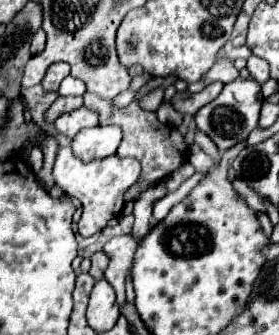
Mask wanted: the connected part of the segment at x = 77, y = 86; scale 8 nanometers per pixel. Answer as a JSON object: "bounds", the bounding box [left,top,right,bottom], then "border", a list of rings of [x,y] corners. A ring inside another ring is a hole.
{"bounds":[59,77,87,97],"border":[[[65,77],[65,81],[61,83],[61,87],[59,87],[59,95],[61,97],[69,97],[69,95],[83,95],[87,89],[85,89],[85,85],[83,85],[83,81],[79,81],[79,79],[75,79],[75,77]]]}

